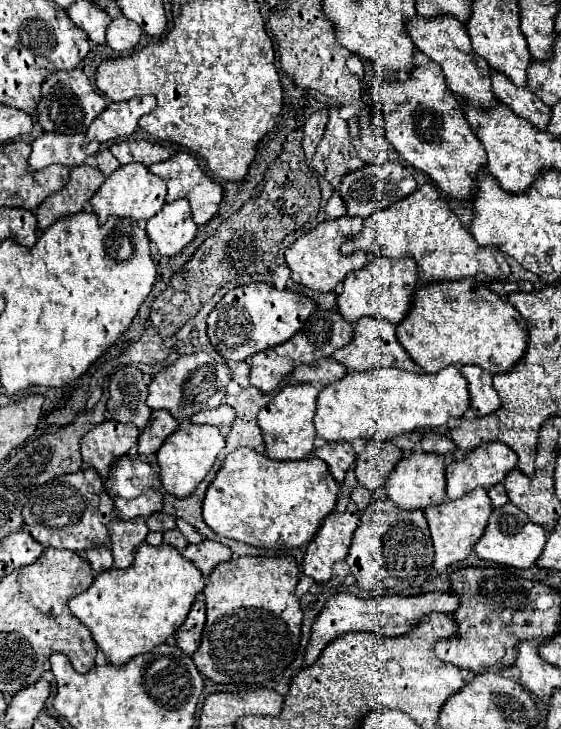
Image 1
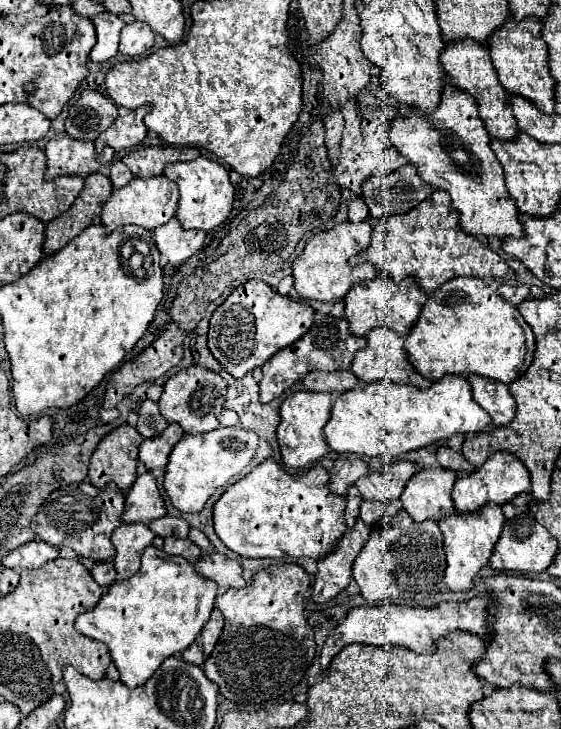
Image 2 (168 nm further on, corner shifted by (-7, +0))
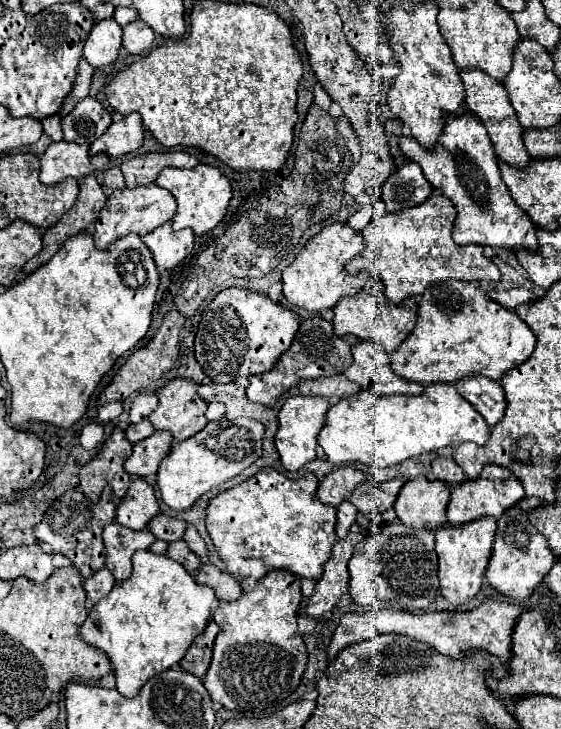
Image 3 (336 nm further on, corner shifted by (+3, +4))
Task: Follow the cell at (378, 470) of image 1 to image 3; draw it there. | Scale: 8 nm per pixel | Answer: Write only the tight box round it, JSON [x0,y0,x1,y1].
[349,476,405,514]

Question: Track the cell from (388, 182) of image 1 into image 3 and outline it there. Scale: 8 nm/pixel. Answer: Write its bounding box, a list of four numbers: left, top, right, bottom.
[381,162,433,212]

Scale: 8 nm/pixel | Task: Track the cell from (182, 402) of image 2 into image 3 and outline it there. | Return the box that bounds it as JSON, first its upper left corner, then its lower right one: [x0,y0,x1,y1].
[149,378,207,440]

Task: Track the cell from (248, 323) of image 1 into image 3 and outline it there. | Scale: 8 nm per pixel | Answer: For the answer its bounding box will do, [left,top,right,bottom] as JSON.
[195,286,299,384]

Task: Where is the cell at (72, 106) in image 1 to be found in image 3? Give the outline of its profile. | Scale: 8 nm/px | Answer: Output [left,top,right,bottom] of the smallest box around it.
[61,98,111,146]

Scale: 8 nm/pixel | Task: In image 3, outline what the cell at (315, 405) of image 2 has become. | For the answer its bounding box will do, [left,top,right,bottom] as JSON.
[275,396,329,472]

